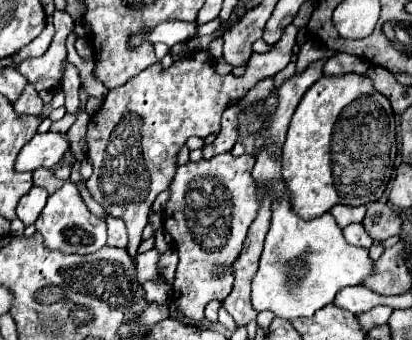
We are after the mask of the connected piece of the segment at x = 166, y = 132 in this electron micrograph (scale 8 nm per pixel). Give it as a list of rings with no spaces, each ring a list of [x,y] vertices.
[[[289,25],[283,31],[283,37],[279,43],[273,45],[269,53],[253,53],[247,65],[247,71],[243,77],[235,75],[217,75],[213,69],[213,57],[209,57],[207,51],[193,53],[191,59],[181,59],[173,63],[169,69],[161,69],[161,63],[153,63],[139,75],[135,75],[131,81],[127,81],[121,87],[115,87],[109,91],[109,95],[103,99],[103,107],[91,117],[87,127],[87,157],[93,161],[93,175],[87,179],[87,189],[91,197],[105,207],[105,211],[111,217],[117,217],[125,223],[129,243],[127,253],[131,253],[131,259],[137,257],[137,247],[141,243],[143,227],[147,225],[147,217],[151,213],[151,205],[155,197],[165,191],[177,171],[177,151],[185,145],[189,137],[205,138],[213,133],[219,133],[221,129],[221,115],[227,109],[227,103],[241,101],[247,91],[261,79],[273,77],[277,71],[281,71],[293,57],[293,45],[297,39],[297,27]]]

